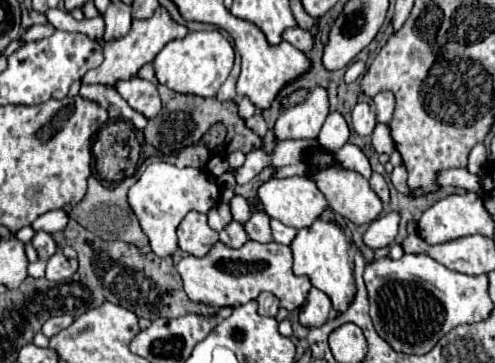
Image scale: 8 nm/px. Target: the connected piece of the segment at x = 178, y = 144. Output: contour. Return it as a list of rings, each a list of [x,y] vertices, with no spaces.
[[[157,84],[157,90],[159,90],[159,96],[161,96],[161,102],[163,102],[163,108],[161,112],[151,118],[145,126],[145,140],[147,144],[155,146],[159,152],[163,154],[173,154],[173,152],[181,152],[185,150],[187,146],[191,144],[197,144],[203,134],[215,124],[215,122],[223,122],[227,126],[227,152],[233,152],[233,150],[241,150],[241,152],[251,152],[251,150],[257,150],[257,148],[263,148],[265,142],[261,136],[257,136],[251,128],[247,128],[245,120],[237,114],[237,102],[235,100],[229,100],[229,102],[219,102],[217,98],[201,98],[201,96],[195,96],[195,94],[177,94],[175,90],[163,86],[163,84]]]

